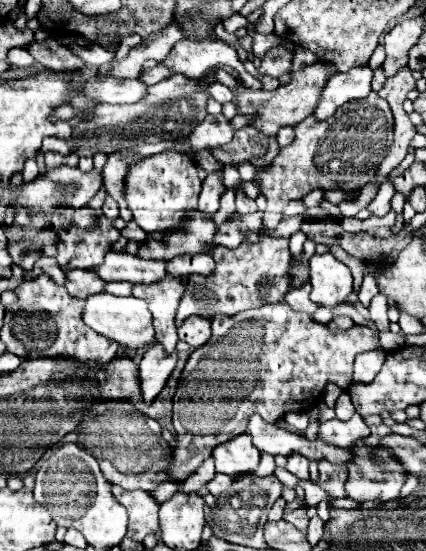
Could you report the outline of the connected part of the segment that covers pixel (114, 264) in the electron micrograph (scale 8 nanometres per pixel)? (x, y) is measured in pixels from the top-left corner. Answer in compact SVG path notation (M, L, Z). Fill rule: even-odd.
M108 252L104 262L92 268L104 282L130 282L130 284L152 284L166 274L164 260L142 260L124 252Z

